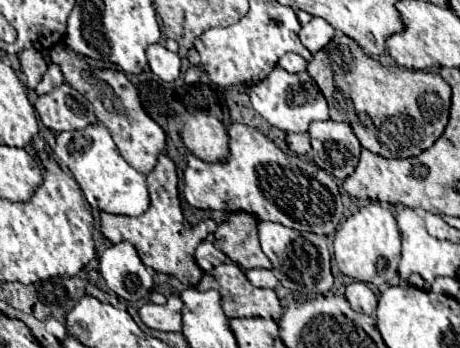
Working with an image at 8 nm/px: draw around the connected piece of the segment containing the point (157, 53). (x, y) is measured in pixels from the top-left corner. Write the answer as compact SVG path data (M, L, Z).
M155 43L147 47L147 61L151 71L163 81L175 81L181 69L181 57L177 53L167 51L163 45Z

